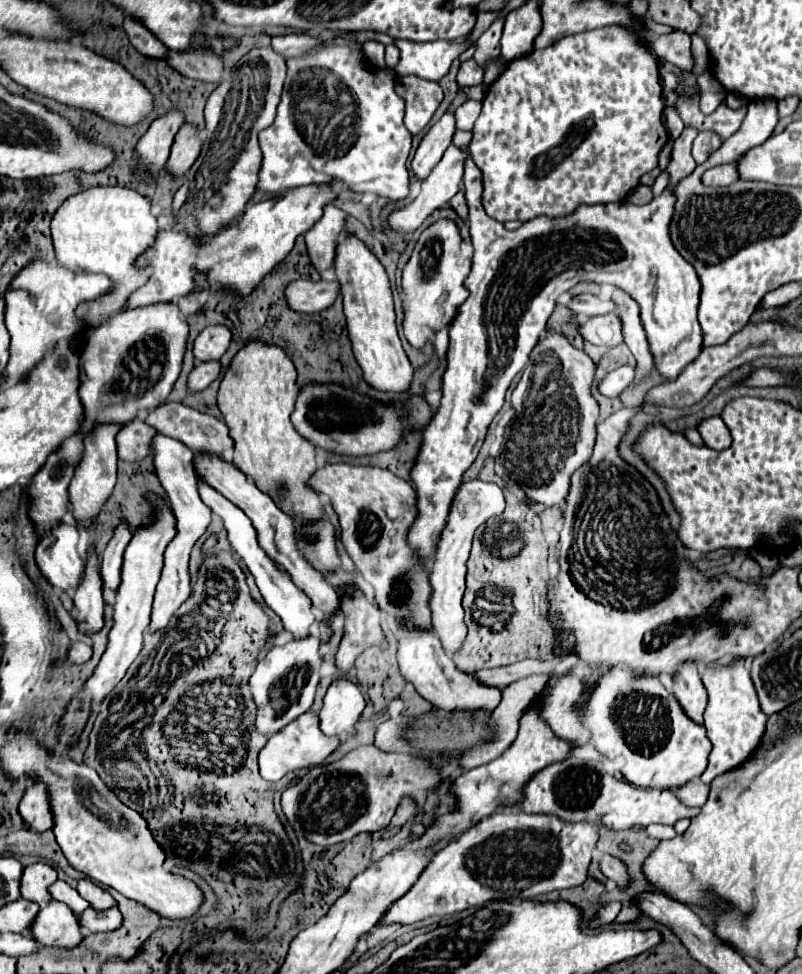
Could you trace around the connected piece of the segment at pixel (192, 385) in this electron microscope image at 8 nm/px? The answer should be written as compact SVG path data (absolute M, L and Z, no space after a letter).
M209 361L209 363L195 363L193 371L189 373L189 389L193 391L203 391L207 389L217 377L221 375L221 363L219 361Z

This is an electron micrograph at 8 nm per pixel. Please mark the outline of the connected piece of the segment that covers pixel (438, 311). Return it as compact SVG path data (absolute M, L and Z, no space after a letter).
M439 219L419 235L413 255L403 269L403 291L407 297L403 303L403 329L407 341L413 347L421 347L427 341L425 327L429 327L431 333L437 333L447 327L453 321L457 307L469 297L467 289L463 287L463 281L469 275L471 261L463 259L461 243L463 239L457 223L453 219Z

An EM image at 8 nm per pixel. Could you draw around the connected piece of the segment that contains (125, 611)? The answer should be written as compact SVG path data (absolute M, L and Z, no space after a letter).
M149 491L145 495L145 499L151 505L151 521L135 527L133 539L129 541L129 545L125 549L121 585L117 589L117 597L115 597L115 605L113 605L115 613L113 613L113 627L109 631L109 645L107 645L99 665L95 667L93 675L87 679L83 689L67 705L67 709L59 721L57 739L67 747L73 747L77 743L79 735L83 733L83 729L93 713L93 705L101 705L115 691L119 681L125 677L127 667L131 667L131 663L137 659L137 655L143 649L143 635L151 623L151 607L153 607L155 587L159 583L159 575L163 569L163 553L165 553L165 547L175 537L175 515L171 511L171 505L161 495L155 495L153 491Z

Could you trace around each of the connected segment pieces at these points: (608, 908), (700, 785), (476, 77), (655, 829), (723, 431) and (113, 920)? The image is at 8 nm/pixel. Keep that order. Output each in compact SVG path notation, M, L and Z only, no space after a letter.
M619 901L605 903L605 905L603 905L603 909L601 909L601 913L599 913L599 919L593 923L593 927L601 925L601 923L611 923L611 921L617 917L617 913L619 913L619 911L621 911L621 903L619 903Z
M695 777L691 783L687 783L687 787L681 787L679 791L671 791L677 795L677 799L683 799L683 803L687 803L689 807L703 807L703 803L707 801L707 793L709 787Z
M473 59L463 61L459 67L459 73L457 73L457 83L459 83L459 87L481 85L483 83L483 69Z
M649 825L645 831L647 831L649 837L659 839L659 841L663 841L663 839L671 839L671 837L677 835L675 829L673 829L671 825Z
M711 417L711 419L701 421L699 423L699 433L701 433L705 445L713 450L720 452L731 446L732 437L730 431L719 417Z
M109 907L105 911L95 911L95 909L87 909L81 917L79 917L81 925L91 925L91 933L97 931L115 931L123 925L123 917L121 911L117 907Z

